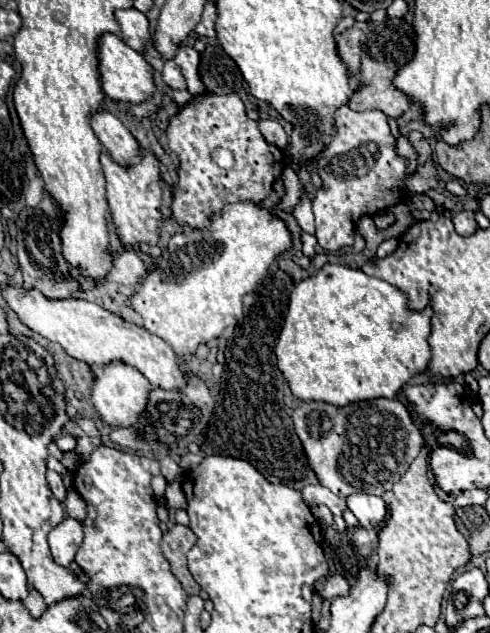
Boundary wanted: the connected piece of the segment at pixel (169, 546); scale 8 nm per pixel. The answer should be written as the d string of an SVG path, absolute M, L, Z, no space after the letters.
M178 523L172 525L162 535L162 541L160 541L160 549L162 549L164 557L168 559L172 573L176 575L176 579L180 581L180 585L184 587L184 591L188 595L198 595L198 591L200 591L200 585L194 581L194 577L190 575L188 565L186 565L186 553L196 545L196 541L198 541L198 537L192 533L192 529L178 525Z

